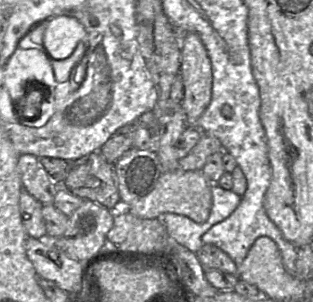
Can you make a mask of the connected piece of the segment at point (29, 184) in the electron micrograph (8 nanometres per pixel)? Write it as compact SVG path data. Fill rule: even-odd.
M21 154L18 158L18 170L23 188L42 204L53 204L54 197L63 183L57 183L47 173L39 158L30 154Z

